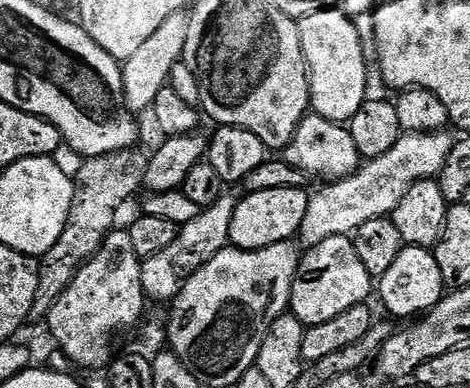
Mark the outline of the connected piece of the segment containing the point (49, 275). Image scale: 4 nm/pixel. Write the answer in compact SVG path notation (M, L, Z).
M130 149L112 151L82 162L82 167L73 179L73 200L67 225L59 241L39 263L39 289L35 293L32 313L34 320L44 320L48 316L51 305L59 301L59 297L65 292L67 285L71 285L81 266L101 248L103 241L118 226L117 214L120 213L121 206L145 186L149 160L150 156L144 155L141 149Z

